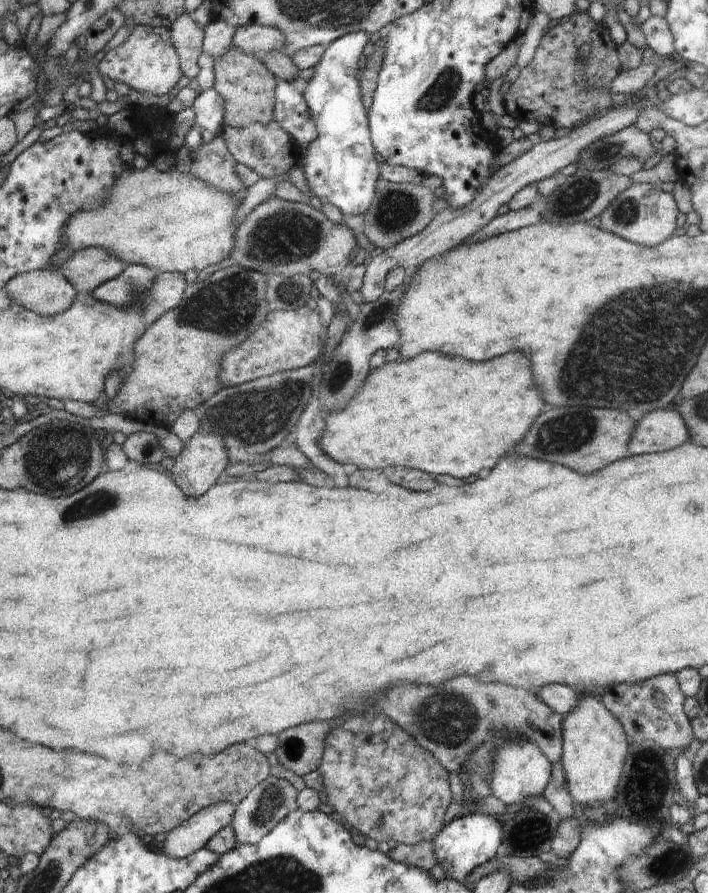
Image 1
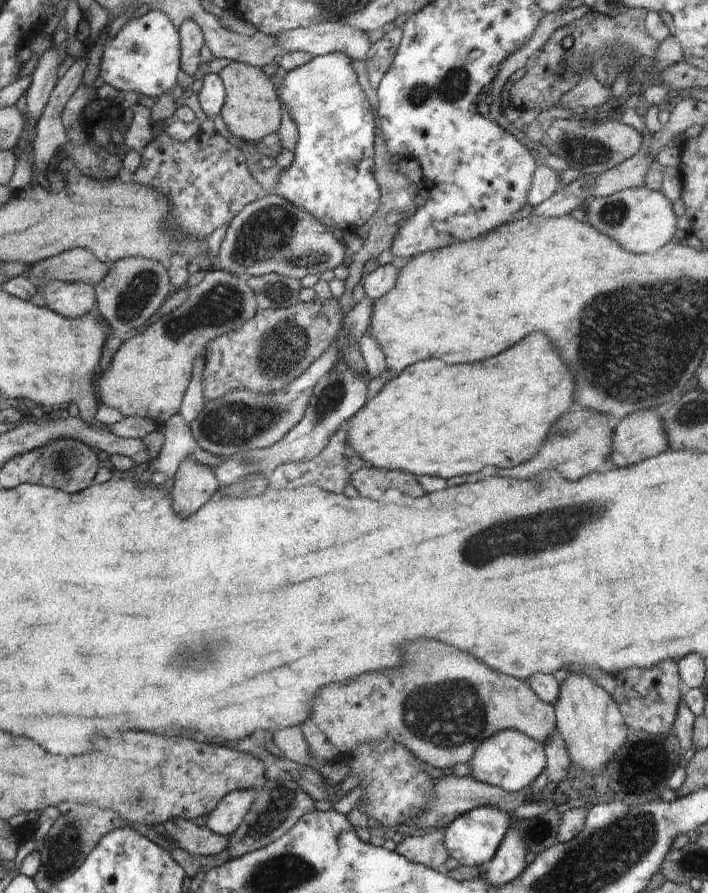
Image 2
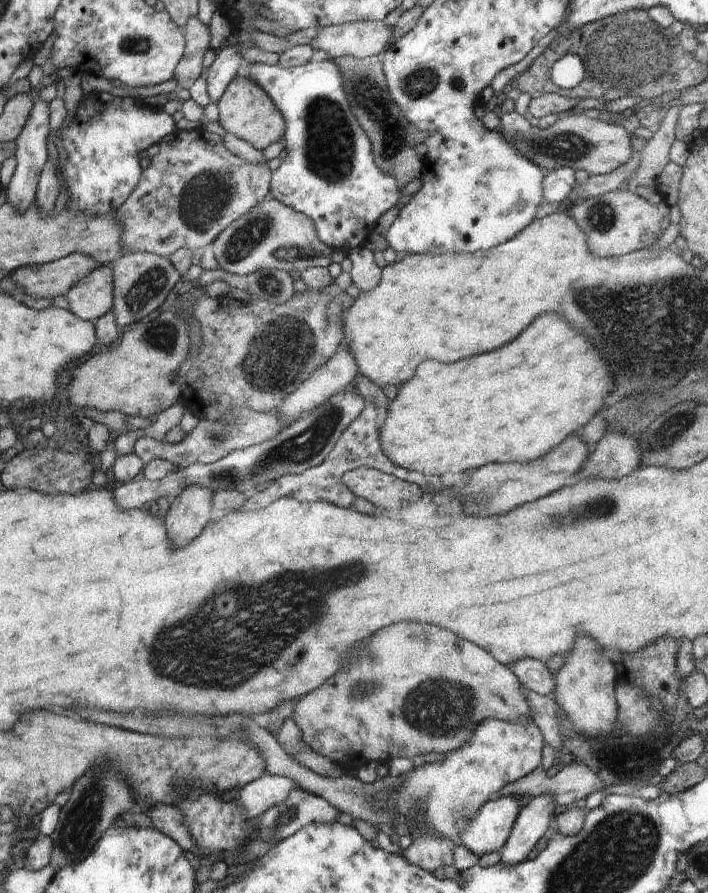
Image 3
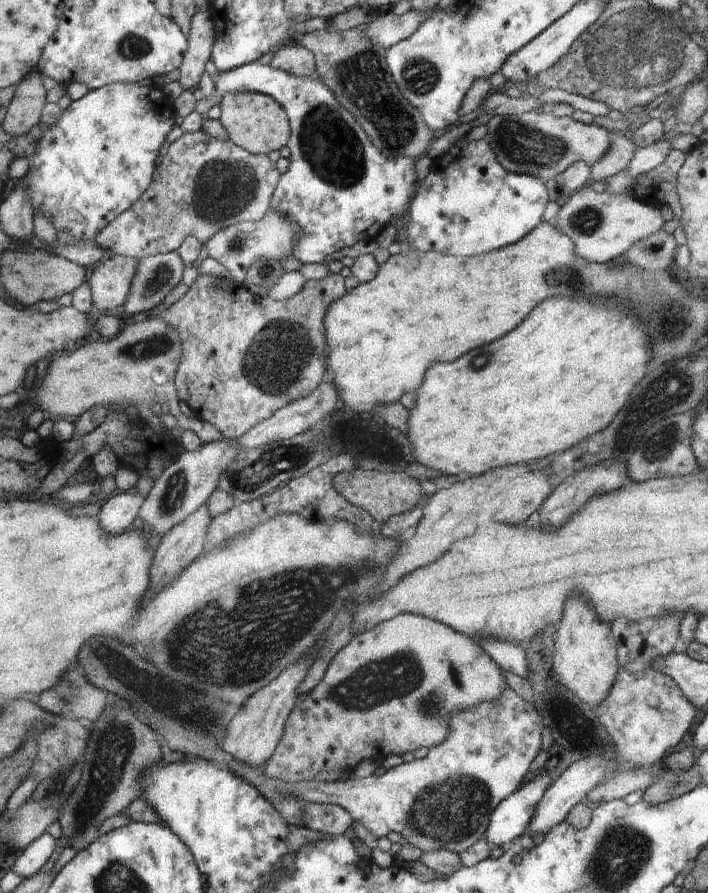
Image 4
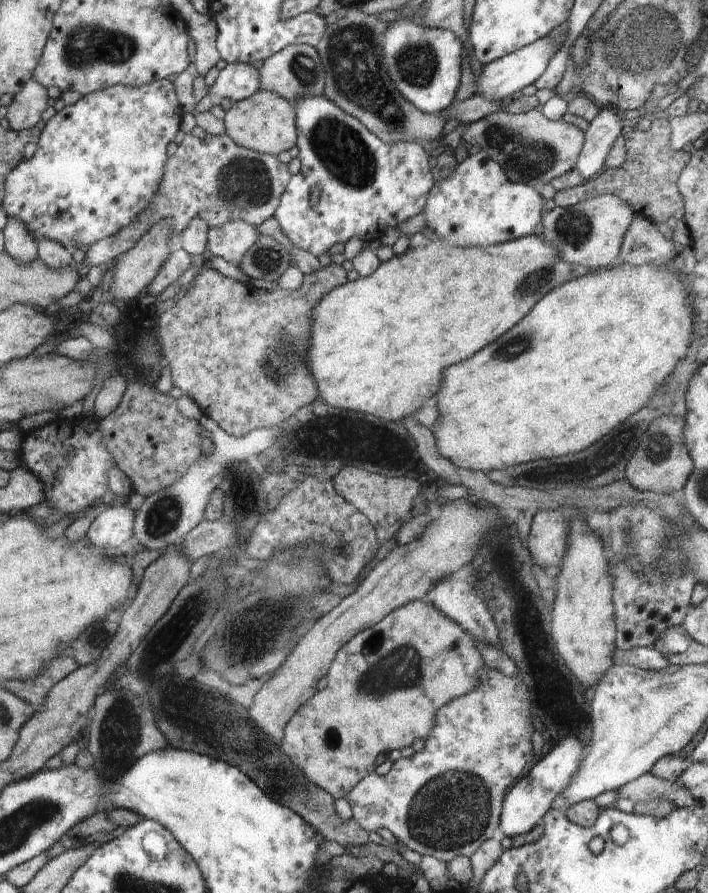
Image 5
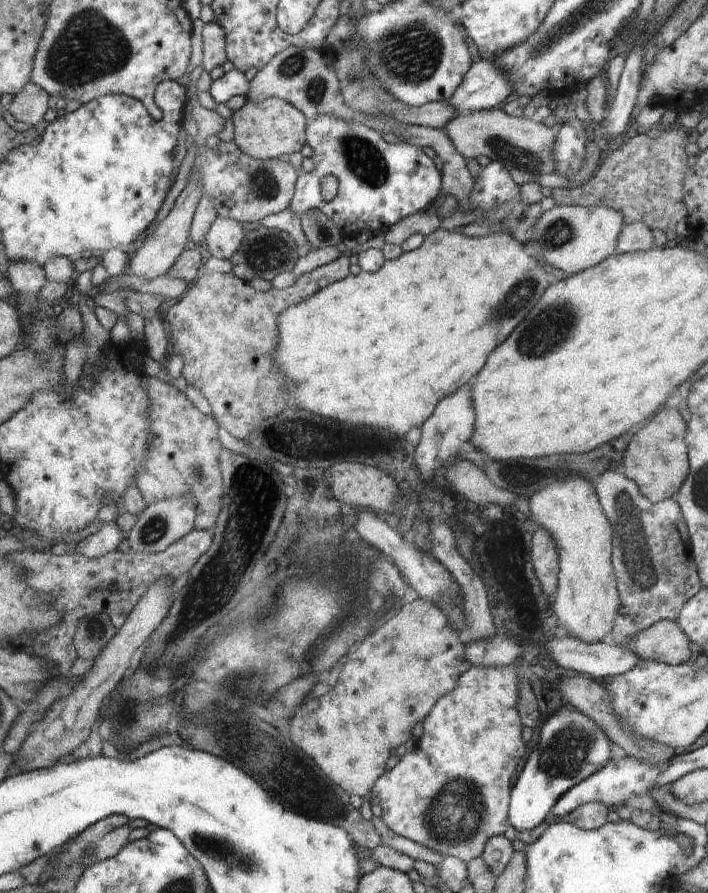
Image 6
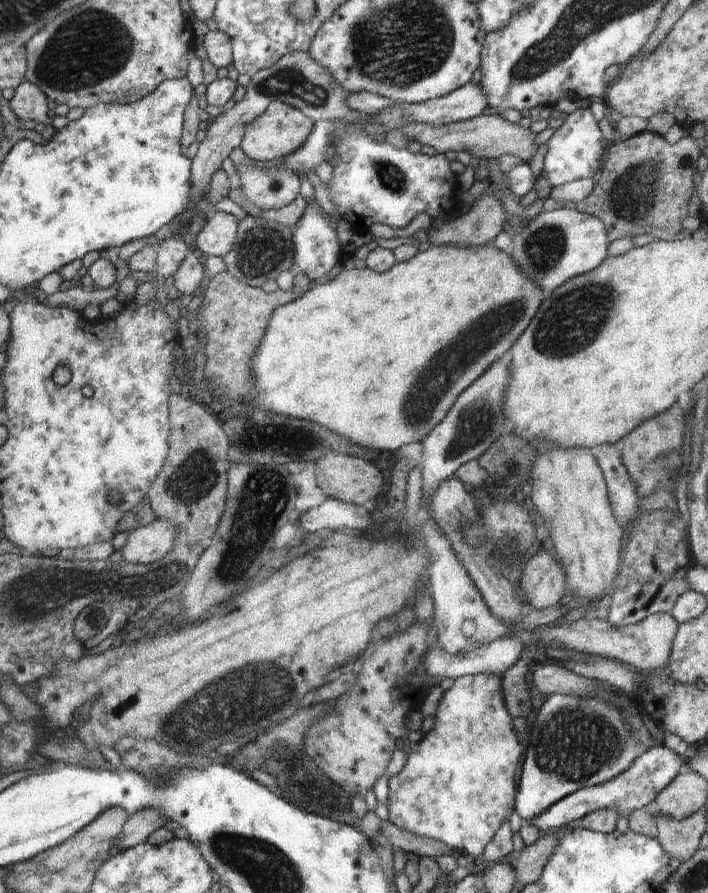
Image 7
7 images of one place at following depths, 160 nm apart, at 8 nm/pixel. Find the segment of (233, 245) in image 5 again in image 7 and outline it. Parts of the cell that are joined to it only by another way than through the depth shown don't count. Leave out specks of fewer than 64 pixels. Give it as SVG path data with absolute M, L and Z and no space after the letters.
M208 209L206 222L196 238L196 247L204 254L223 257L228 255L237 240L237 228L240 221L225 211Z

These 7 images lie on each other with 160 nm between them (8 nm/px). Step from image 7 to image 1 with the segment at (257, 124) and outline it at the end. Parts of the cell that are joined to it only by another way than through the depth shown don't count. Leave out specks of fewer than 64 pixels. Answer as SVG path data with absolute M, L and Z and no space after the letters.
M230 48L223 55L216 56L214 72L213 87L225 100L225 126L240 128L248 127L252 123L262 123L266 126L274 121L276 80L259 58Z

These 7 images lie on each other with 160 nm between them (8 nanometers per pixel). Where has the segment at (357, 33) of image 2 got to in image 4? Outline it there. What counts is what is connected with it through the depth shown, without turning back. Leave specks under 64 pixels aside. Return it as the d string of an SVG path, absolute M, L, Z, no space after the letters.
M436 7L422 12L411 9L399 16L390 10L362 27L373 41L388 48L414 34L416 29L436 11Z

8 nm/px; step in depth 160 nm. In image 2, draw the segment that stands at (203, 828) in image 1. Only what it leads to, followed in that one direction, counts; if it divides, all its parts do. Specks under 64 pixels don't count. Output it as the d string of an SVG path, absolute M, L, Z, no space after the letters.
M258 788L229 792L210 813L206 827L219 835L232 835L255 799Z

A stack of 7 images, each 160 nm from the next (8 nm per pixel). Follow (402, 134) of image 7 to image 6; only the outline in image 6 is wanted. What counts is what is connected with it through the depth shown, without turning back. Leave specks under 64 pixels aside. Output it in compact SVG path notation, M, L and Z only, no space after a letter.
M481 110L470 114L454 115L443 128L451 138L456 150L465 158L478 158L486 156L492 161L499 162L506 167L510 176L522 186L526 182L537 182L537 178L553 172L553 142L556 132L545 124L542 124L536 117L526 119L523 116L513 117L503 110Z

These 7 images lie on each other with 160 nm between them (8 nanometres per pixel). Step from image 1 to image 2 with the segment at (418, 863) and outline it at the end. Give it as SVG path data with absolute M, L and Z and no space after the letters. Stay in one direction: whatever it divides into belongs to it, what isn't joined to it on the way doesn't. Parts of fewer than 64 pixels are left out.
M436 828L423 836L404 836L395 851L412 862L438 870L450 859L444 839L444 829Z

